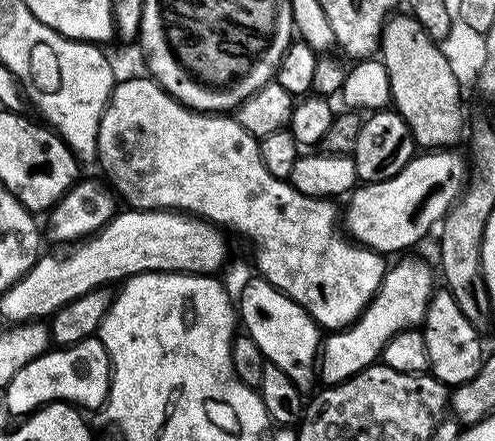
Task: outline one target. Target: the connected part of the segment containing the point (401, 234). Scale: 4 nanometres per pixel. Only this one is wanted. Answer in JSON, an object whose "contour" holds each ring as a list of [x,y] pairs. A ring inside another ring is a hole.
{"contour":[[[423,151],[412,157],[395,177],[363,183],[350,194],[351,206],[345,209],[345,229],[358,244],[390,255],[415,245],[456,204],[465,177],[451,166],[450,152]]]}

